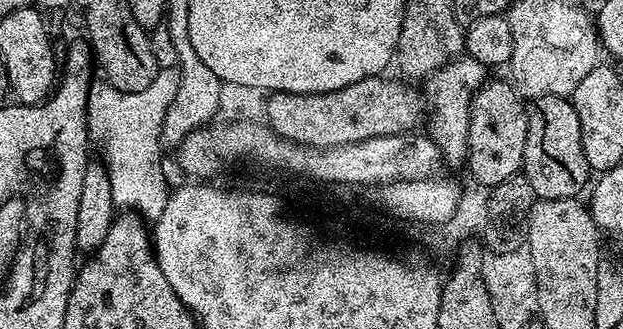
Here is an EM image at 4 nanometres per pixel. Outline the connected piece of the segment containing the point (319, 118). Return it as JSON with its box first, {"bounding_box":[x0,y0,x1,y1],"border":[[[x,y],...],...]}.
{"bounding_box":[264,75,423,147],"border":[[[373,75],[324,95],[292,95],[276,91],[265,102],[264,115],[269,119],[268,126],[280,138],[308,147],[342,147],[369,138],[413,132],[422,119],[423,96],[419,92],[417,95],[409,82],[397,83],[386,78]]]}

